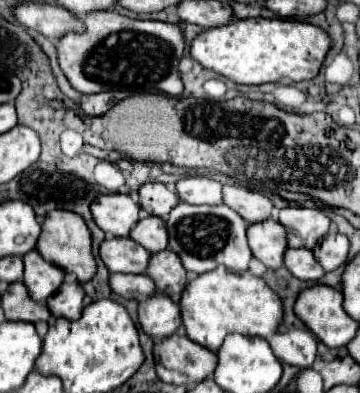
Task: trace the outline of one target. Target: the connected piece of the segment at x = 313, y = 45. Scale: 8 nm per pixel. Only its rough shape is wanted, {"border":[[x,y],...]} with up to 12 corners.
{"border":[[234,19],[190,57],[244,85],[314,79],[330,49],[316,25]]}

